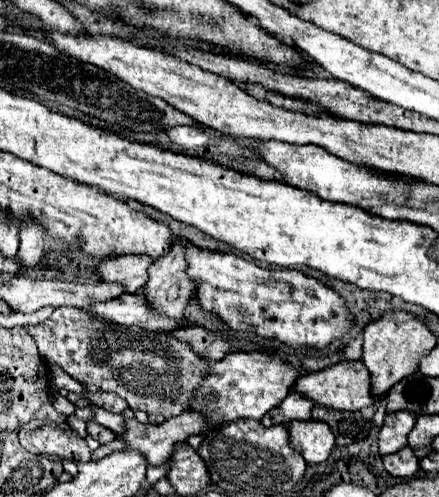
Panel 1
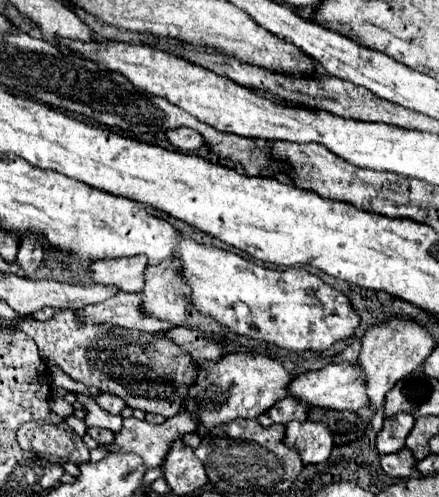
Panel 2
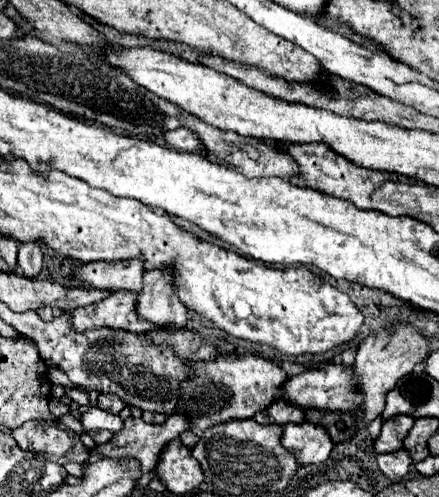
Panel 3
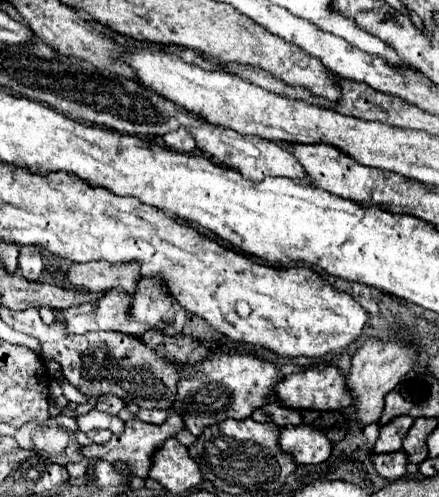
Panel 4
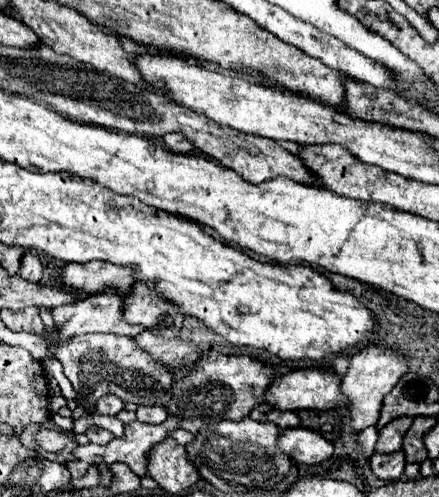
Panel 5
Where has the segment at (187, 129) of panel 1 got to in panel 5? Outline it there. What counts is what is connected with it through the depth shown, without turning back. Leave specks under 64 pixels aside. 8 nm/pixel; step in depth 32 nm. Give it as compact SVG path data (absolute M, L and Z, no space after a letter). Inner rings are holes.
M180 132L176 134L166 134L164 138L164 144L166 144L166 148L168 150L172 150L172 152L182 152L182 154L188 154L188 152L192 152L194 150L194 144L186 138L186 136L182 136Z

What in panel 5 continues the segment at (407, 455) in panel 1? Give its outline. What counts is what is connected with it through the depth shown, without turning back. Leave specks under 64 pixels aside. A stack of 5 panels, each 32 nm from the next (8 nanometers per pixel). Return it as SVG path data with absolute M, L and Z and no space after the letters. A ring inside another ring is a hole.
M392 452L392 454L372 454L370 458L372 470L380 480L400 480L404 474L406 458L404 452Z

